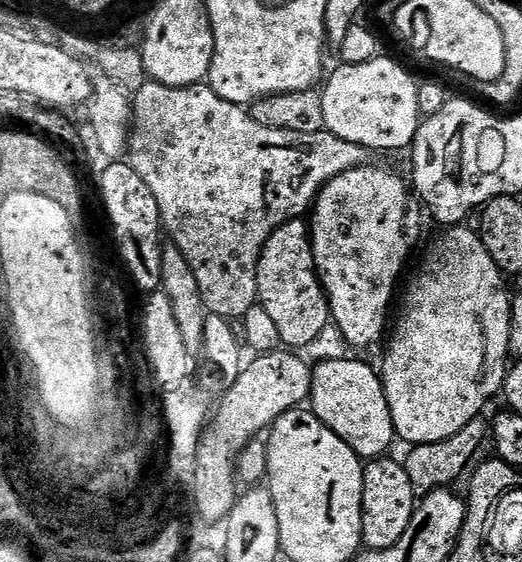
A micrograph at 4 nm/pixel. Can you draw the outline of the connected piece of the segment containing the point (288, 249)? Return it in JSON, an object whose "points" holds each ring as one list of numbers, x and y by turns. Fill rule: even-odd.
{"points":[[297,218,278,226,266,242,256,267,259,307,270,314,278,326,280,343,288,350,308,348,327,328,330,328,328,295,316,271,312,253,312,234,307,219]]}

